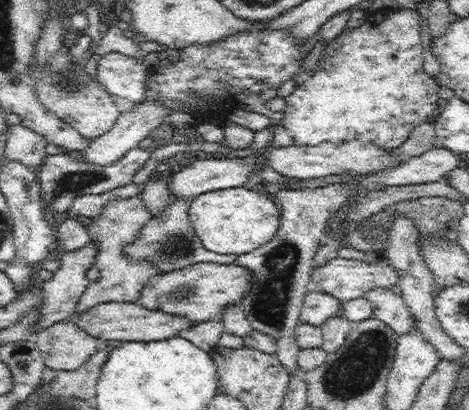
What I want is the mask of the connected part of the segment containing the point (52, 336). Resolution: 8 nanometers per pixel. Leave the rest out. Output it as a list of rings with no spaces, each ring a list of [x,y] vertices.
[[[72,318],[54,323],[48,328],[36,332],[33,337],[34,348],[38,348],[44,358],[45,366],[55,371],[76,370],[86,363],[88,358],[100,348],[100,340],[78,327]]]

